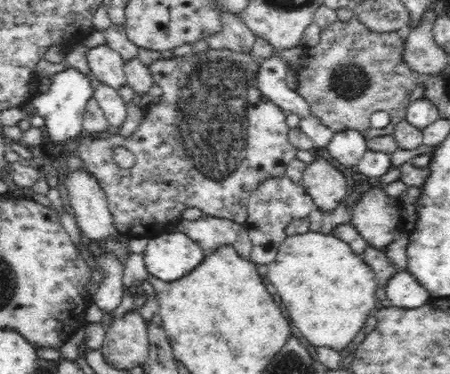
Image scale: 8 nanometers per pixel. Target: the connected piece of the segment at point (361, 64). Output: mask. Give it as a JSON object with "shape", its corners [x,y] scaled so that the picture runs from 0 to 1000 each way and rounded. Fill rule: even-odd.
{"shape":[[[789,43],[776,59],[749,53],[742,64],[713,75],[713,112],[700,128],[682,134],[678,150],[667,150],[664,225],[658,243],[687,275],[693,305],[742,356],[789,345],[802,350],[816,374],[871,358],[876,337],[907,305],[907,289],[916,275],[909,265],[913,246],[940,214],[940,201],[916,187],[898,158],[902,102],[891,80],[833,86],[807,61],[804,48]],[[842,294],[869,310],[864,332],[847,345],[831,342],[820,326],[824,305]]]}

